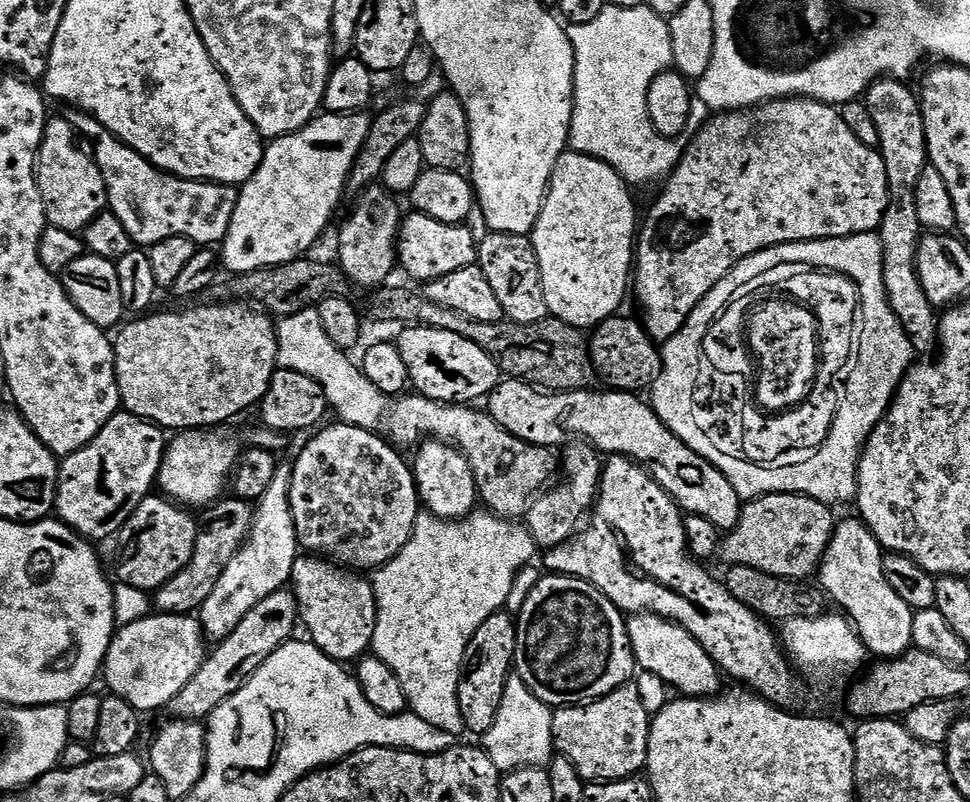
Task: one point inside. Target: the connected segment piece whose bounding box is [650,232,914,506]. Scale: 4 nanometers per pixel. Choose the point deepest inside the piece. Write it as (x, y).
(881, 365)

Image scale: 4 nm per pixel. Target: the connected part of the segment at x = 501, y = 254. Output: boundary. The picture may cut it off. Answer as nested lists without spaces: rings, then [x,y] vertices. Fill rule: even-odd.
[[[488,232],[485,237],[478,244],[478,267],[486,274],[486,282],[490,282],[490,287],[494,289],[494,295],[498,298],[505,317],[513,324],[533,324],[549,319],[550,313],[542,290],[542,274],[538,270],[538,258],[531,239],[528,236],[501,232]]]

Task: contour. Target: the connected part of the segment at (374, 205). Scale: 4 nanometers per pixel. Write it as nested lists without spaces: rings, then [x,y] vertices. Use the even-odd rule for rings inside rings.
[[[369,186],[355,197],[356,205],[348,221],[340,228],[340,245],[336,248],[335,259],[338,267],[353,285],[375,290],[397,267],[396,235],[400,233],[402,211],[396,205],[397,197],[383,186]]]

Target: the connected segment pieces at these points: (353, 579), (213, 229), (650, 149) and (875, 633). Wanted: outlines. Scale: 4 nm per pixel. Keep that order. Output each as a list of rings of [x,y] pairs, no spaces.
[[[300,554],[297,555],[294,562],[294,569],[291,571],[291,578],[289,580],[291,591],[294,592],[297,602],[297,613],[301,622],[301,625],[305,626],[308,635],[309,641],[315,645],[316,648],[322,650],[326,655],[331,657],[332,660],[335,660],[337,663],[349,663],[361,659],[370,649],[372,645],[372,640],[374,636],[374,630],[376,629],[376,596],[373,594],[373,588],[371,581],[369,579],[365,580],[360,577],[359,573],[350,571],[349,569],[343,569],[339,565],[334,564],[333,562],[324,559],[323,557],[318,557],[314,554]]]
[[[72,110],[66,118],[86,141],[92,153],[92,161],[104,179],[108,208],[118,218],[118,222],[122,222],[133,245],[151,246],[166,238],[181,236],[190,238],[197,246],[216,246],[228,236],[228,227],[240,197],[233,185],[172,176],[169,172],[155,168],[146,158],[142,158],[142,154],[123,144],[90,113]]]
[[[606,6],[602,14],[594,18],[594,22],[573,24],[567,29],[567,34],[576,55],[574,70],[576,91],[572,128],[568,131],[571,151],[606,162],[629,186],[652,184],[660,179],[663,181],[680,163],[680,157],[683,156],[685,149],[685,145],[679,139],[658,134],[658,130],[654,130],[654,122],[650,122],[648,113],[650,82],[654,82],[658,74],[667,72],[673,67],[668,20],[647,6],[639,8]]]
[[[841,519],[824,559],[820,561],[818,581],[827,599],[831,603],[833,600],[841,608],[837,609],[854,625],[865,649],[871,655],[873,652],[876,658],[895,658],[913,647],[914,609],[890,590],[890,582],[886,582],[884,573],[885,555],[885,549],[863,520]]]

